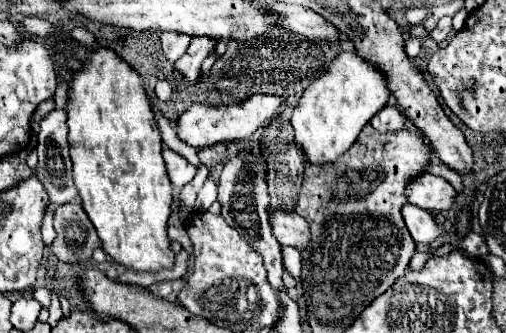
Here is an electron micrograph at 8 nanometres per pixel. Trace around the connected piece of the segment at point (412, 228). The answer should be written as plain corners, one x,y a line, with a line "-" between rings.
410,203
404,205
402,217
404,217
406,227
408,227
408,231
410,231
410,235
414,237
416,243
428,245
428,243
436,241
442,235
456,233
456,227
450,221
444,221
442,225
438,225
428,211
424,211
420,207
414,207

